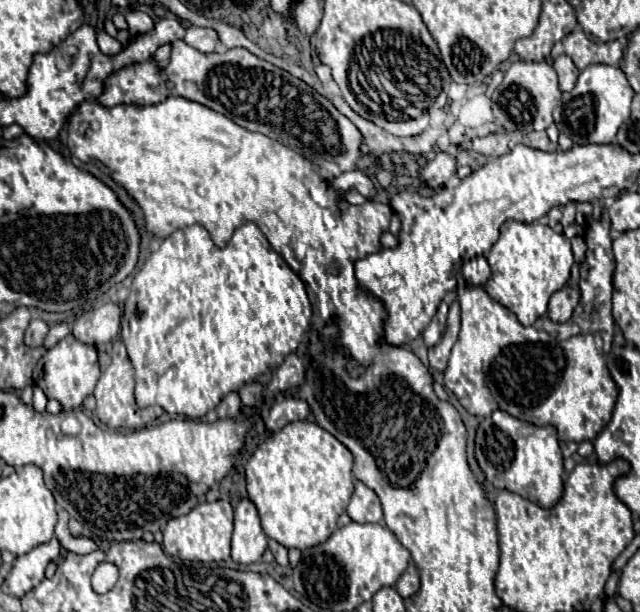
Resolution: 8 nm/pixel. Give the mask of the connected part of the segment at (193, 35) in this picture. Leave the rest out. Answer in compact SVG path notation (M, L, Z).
M189 26L187 34L183 38L189 46L197 48L199 52L215 52L215 44L219 42L217 32L213 28L199 28L199 26Z

